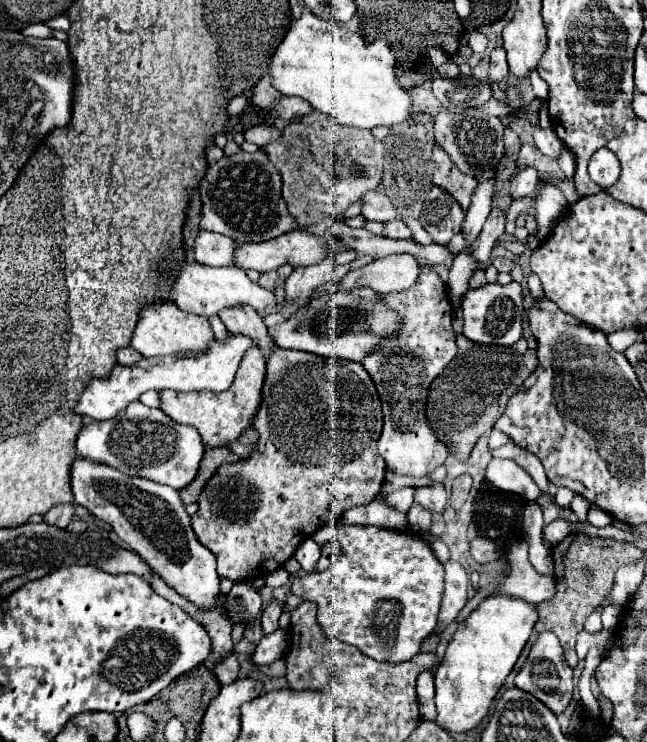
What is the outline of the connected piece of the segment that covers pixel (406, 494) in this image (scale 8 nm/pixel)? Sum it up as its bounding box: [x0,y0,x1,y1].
[377,488,415,512]

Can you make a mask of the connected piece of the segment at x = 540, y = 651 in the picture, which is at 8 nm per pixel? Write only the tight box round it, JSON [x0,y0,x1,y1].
[515,632,573,714]

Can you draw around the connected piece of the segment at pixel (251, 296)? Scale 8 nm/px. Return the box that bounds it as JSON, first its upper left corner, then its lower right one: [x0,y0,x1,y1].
[169,262,277,316]

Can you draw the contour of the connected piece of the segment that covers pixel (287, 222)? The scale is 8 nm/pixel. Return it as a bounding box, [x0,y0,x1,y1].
[199,150,299,242]

